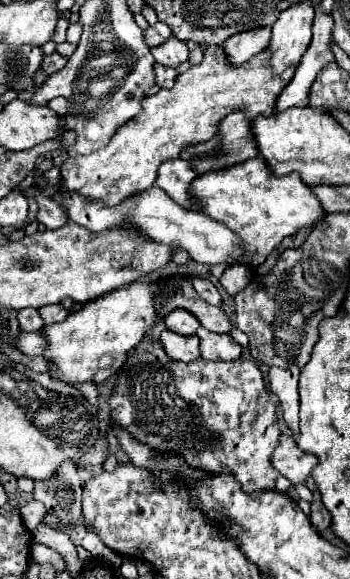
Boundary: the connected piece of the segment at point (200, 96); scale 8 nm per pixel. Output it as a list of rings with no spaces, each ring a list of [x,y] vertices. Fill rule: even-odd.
[[[206,46],[204,48],[204,60],[198,66],[190,66],[184,74],[178,74],[178,80],[174,82],[172,88],[160,90],[154,96],[142,98],[142,112],[134,118],[130,118],[124,126],[118,128],[118,132],[110,138],[110,142],[104,148],[98,148],[86,156],[78,158],[68,158],[60,166],[60,184],[52,192],[52,200],[58,198],[58,192],[82,192],[86,200],[102,200],[104,204],[120,204],[122,200],[134,196],[136,192],[144,192],[146,188],[154,186],[154,180],[158,176],[158,168],[166,160],[178,158],[188,146],[208,142],[216,132],[218,124],[224,116],[228,116],[234,110],[246,110],[248,118],[256,116],[272,116],[276,98],[282,92],[282,88],[292,80],[294,68],[284,70],[280,76],[272,74],[270,62],[268,62],[268,52],[262,50],[254,58],[250,58],[242,68],[232,68],[218,46]]]

